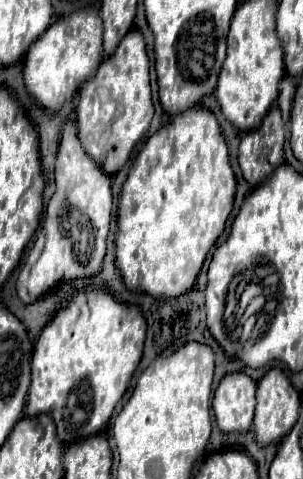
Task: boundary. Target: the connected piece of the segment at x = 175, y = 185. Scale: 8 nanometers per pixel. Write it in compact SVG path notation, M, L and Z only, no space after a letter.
M193 108L177 114L161 126L137 154L121 190L117 218L117 268L129 290L143 290L151 296L179 296L195 284L195 276L215 240L221 236L231 214L235 196L235 174L229 164L229 150L217 118L209 108Z

